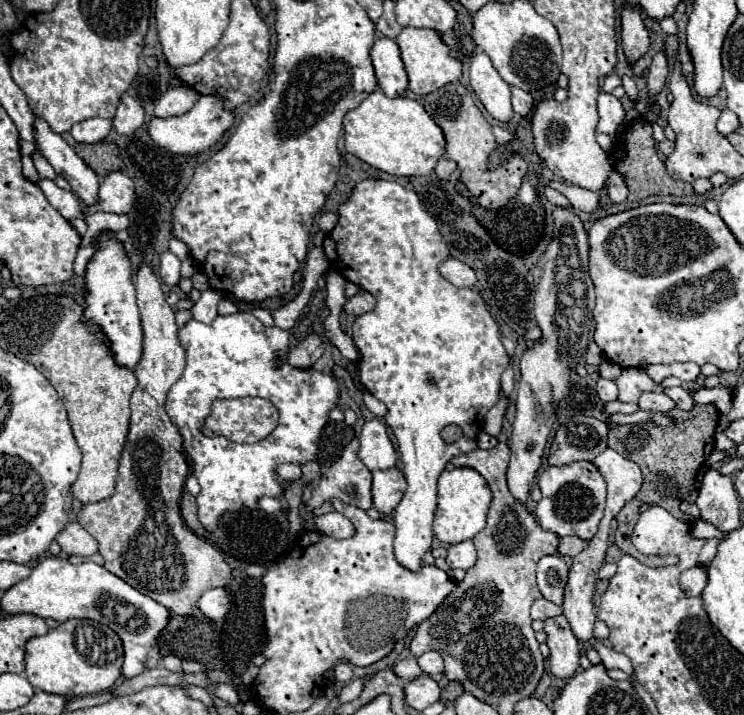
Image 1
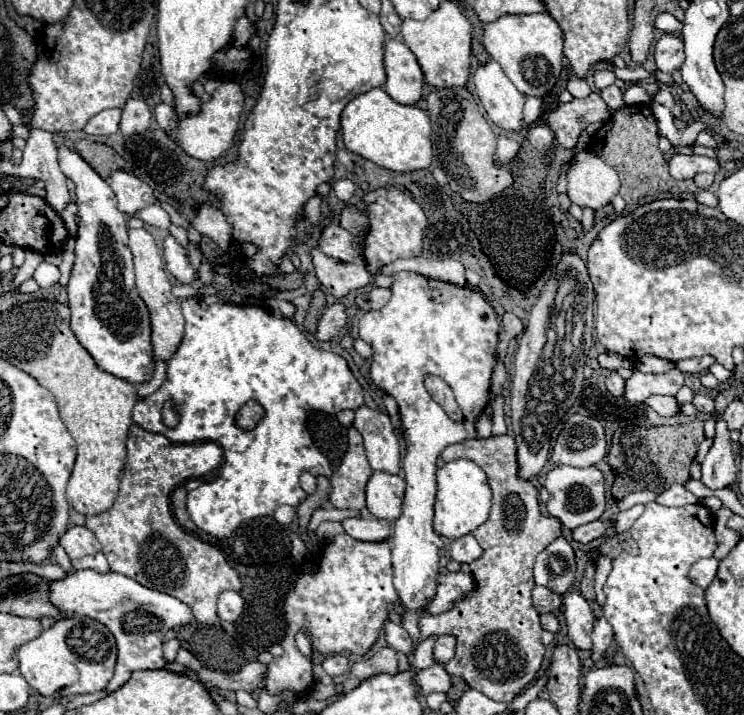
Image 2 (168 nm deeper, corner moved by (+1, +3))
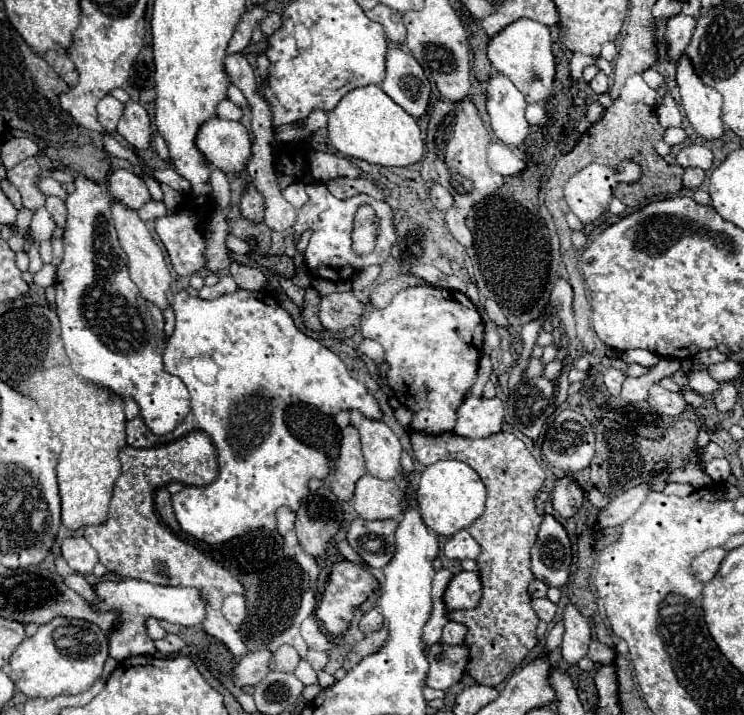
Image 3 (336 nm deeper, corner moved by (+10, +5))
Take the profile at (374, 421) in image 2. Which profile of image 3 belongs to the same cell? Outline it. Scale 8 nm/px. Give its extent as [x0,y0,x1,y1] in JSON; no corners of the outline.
[350,410,402,480]

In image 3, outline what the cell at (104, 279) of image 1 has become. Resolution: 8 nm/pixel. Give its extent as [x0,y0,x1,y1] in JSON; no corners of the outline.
[56,176,190,434]

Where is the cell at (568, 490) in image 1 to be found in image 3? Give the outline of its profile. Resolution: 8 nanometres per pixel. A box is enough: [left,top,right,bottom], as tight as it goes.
[552,476,584,518]

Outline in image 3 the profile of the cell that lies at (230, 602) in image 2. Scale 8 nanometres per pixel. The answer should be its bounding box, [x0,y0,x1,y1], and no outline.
[222,594,246,626]

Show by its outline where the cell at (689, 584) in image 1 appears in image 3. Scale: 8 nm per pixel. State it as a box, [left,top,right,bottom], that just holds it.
[690,548,726,582]

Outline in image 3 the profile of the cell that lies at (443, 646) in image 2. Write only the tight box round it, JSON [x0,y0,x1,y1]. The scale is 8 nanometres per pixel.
[440,622,466,644]

